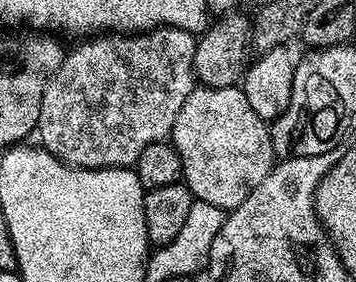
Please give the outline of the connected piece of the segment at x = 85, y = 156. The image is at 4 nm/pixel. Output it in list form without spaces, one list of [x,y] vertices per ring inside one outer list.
[[[161,26],[149,29],[145,33],[137,34],[110,34],[103,33],[91,38],[81,44],[77,49],[71,49],[61,65],[53,73],[52,79],[48,81],[47,90],[43,93],[43,103],[40,104],[39,119],[37,120],[37,136],[39,135],[42,148],[55,155],[65,164],[79,166],[83,169],[106,169],[106,168],[128,168],[134,166],[143,148],[149,147],[151,143],[166,140],[175,123],[175,117],[179,113],[185,99],[189,97],[197,86],[196,73],[194,71],[194,53],[196,47],[196,36],[188,29]]]

